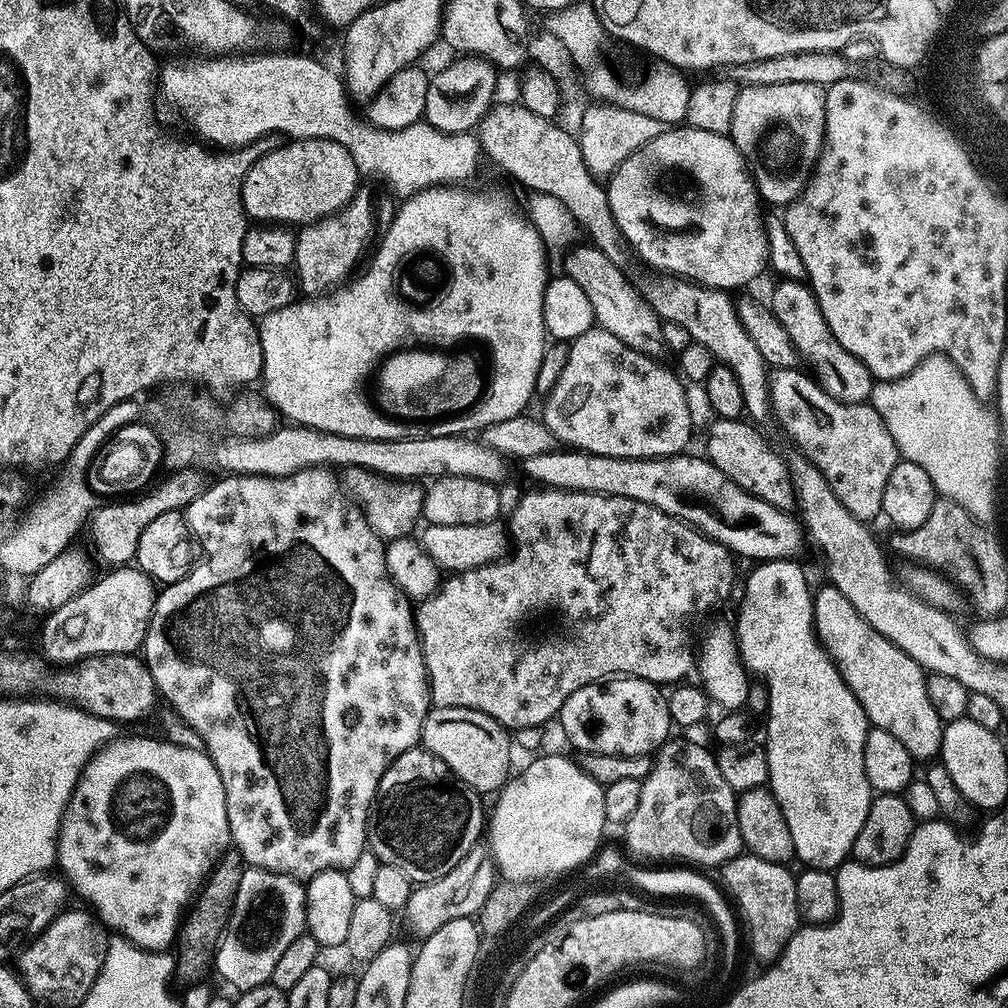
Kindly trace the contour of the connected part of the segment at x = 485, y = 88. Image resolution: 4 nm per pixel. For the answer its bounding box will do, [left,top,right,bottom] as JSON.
[424,55,497,134]

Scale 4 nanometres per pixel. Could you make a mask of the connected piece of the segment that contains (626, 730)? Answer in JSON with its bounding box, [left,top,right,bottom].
[558,676,674,756]

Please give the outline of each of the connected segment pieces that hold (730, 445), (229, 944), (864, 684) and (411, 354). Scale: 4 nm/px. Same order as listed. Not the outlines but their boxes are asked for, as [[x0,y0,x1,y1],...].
[[704,419,796,509],[214,867,305,990],[812,583,944,761],[378,348,483,420]]

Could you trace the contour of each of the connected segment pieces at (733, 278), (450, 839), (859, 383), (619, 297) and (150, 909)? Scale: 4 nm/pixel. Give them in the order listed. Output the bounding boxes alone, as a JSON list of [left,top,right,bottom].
[[607,126,768,290],[366,746,486,886],[768,279,874,404],[562,243,662,352],[56,736,230,951]]

